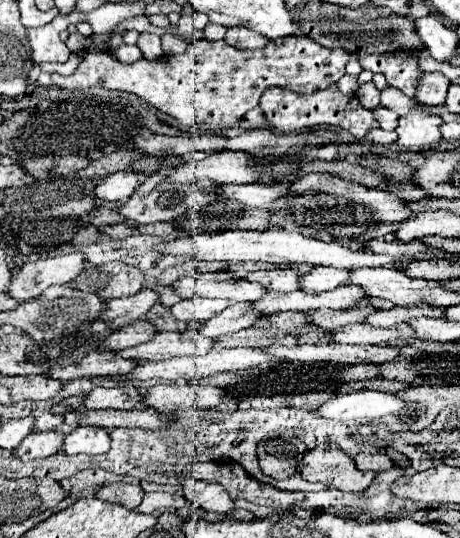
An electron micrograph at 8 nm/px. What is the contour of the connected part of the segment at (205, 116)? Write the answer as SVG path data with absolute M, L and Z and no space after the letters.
M287 36L281 44L267 44L259 50L237 50L229 46L225 40L197 40L187 46L183 54L177 56L163 56L159 60L137 60L133 64L119 62L109 50L87 50L83 60L79 62L77 70L71 76L51 74L53 84L67 88L67 90L83 90L83 88L109 88L109 90L125 90L141 96L151 106L167 112L169 116L177 118L183 126L191 126L197 130L219 130L231 128L245 116L247 110L259 104L259 98L267 86L281 86L299 94L311 94L315 90L327 88L329 84L337 82L345 74L345 64L349 62L349 54L343 48L325 48L319 42L311 40L309 36Z

